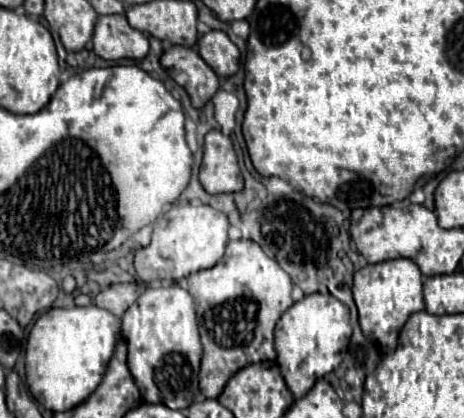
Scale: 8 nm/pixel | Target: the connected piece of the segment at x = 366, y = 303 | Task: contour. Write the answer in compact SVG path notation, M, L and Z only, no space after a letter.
M393 259L375 265L367 265L355 273L353 297L359 309L359 325L367 339L379 343L381 351L393 351L397 337L411 313L423 311L423 281L421 271L411 259Z

